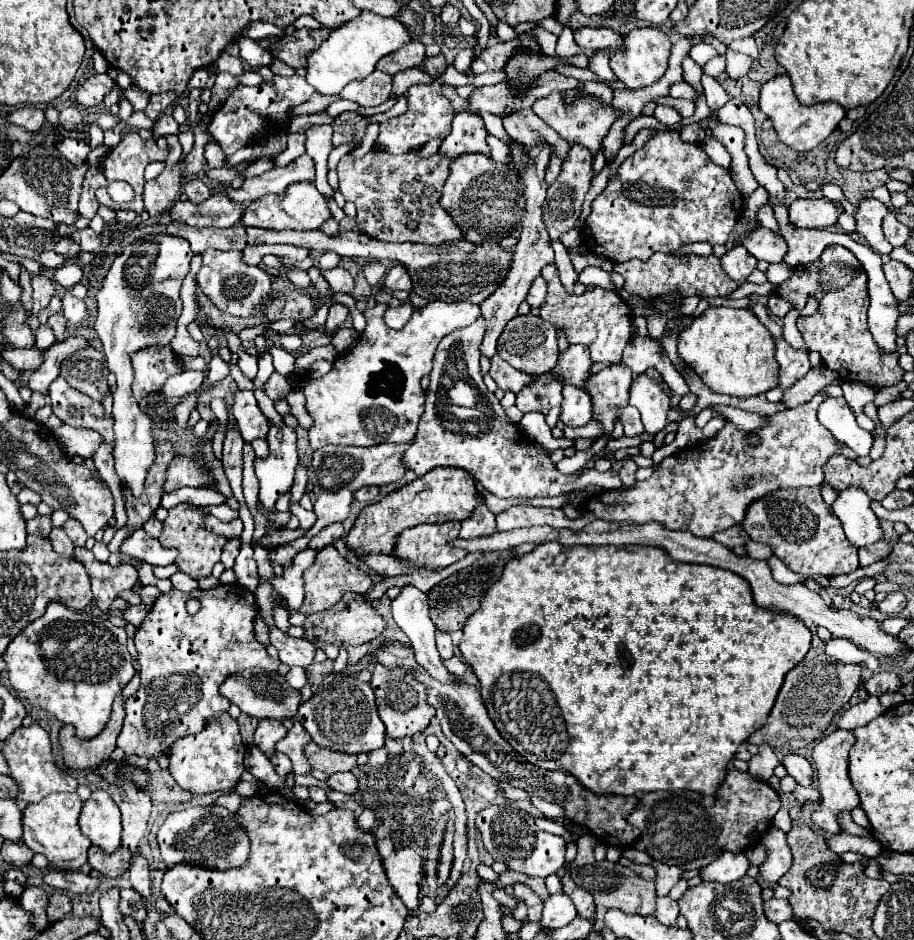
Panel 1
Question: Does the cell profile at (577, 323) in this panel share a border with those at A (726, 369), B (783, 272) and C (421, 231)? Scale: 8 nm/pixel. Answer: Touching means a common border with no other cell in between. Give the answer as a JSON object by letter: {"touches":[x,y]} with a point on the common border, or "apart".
{"A":"apart","B":"apart","C":"apart"}

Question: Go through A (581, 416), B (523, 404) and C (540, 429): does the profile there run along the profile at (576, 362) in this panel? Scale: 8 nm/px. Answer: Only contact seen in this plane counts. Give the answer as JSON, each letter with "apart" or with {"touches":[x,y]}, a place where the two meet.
{"A":{"touches":[573,385]},"B":{"touches":[555,378]},"C":"apart"}

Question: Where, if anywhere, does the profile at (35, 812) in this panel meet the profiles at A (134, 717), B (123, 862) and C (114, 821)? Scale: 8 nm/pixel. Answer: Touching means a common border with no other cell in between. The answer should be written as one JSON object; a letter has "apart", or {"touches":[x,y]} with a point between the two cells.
{"A":"apart","B":{"touches":[87,853]},"C":{"touches":[79,825]}}

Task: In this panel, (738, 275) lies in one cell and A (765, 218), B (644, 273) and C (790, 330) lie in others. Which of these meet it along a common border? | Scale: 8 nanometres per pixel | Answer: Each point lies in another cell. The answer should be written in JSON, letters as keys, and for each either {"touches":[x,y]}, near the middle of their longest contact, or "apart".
{"A":"apart","B":{"touches":[732,278]},"C":"apart"}

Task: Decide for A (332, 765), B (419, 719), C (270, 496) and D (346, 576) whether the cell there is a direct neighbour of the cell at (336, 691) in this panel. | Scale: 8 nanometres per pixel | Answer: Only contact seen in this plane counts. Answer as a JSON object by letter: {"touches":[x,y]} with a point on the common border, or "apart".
{"A":{"touches":[333,748]},"B":{"touches":[377,709]},"C":"apart","D":"apart"}

